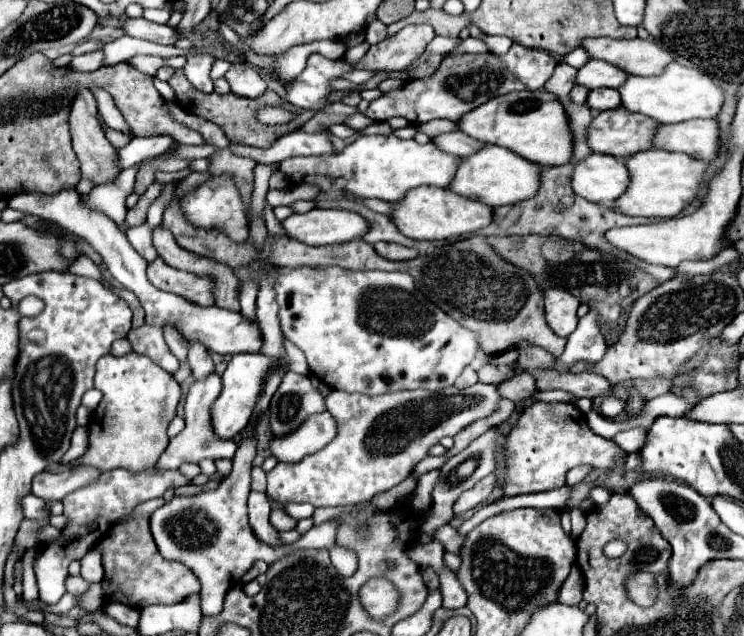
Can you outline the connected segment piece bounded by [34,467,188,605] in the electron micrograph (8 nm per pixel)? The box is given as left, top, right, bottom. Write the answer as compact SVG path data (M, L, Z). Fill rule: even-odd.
M148 467L144 471L132 473L128 469L112 469L102 473L94 485L84 487L82 491L74 491L72 495L66 495L62 501L66 527L62 529L60 537L40 547L40 553L34 561L40 599L50 605L58 603L60 597L66 593L66 577L68 577L70 561L82 559L98 543L98 539L106 535L116 521L130 515L136 505L154 497L162 497L168 487L180 487L180 485L188 485L188 479L182 477L178 471L162 471L158 467Z

